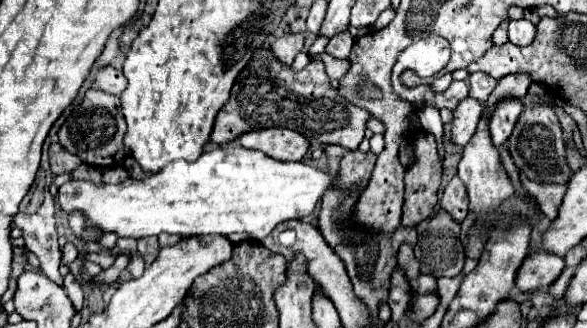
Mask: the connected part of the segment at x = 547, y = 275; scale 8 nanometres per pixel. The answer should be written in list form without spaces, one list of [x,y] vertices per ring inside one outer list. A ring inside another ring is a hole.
[[[530,252],[516,276],[516,288],[520,292],[532,292],[538,288],[548,288],[562,274],[564,260],[548,252]]]

